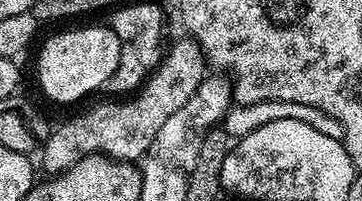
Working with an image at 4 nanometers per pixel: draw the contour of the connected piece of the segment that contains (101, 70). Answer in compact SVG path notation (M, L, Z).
M110 26L79 27L76 31L63 31L60 35L51 35L43 43L39 51L39 87L55 103L75 103L86 95L91 95L95 90L106 88L113 69L117 69L117 61L121 57L123 44Z

